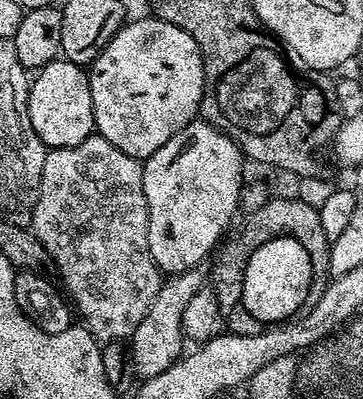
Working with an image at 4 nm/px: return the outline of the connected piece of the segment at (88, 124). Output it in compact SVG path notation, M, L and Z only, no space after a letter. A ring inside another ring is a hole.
M63 58L52 60L39 69L28 85L28 113L30 126L45 149L78 146L78 142L86 142L96 126L87 71L81 65Z

